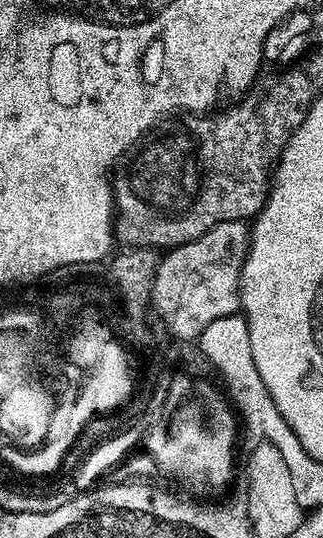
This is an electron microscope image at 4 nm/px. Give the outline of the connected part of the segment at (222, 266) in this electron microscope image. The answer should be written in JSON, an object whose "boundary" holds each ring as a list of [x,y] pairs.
{"boundary":[[[228,221],[211,227],[199,239],[175,245],[160,258],[156,299],[161,313],[168,317],[170,328],[182,335],[185,343],[196,342],[201,333],[215,319],[232,317],[241,308],[241,268],[249,250],[250,226],[243,221]]]}

